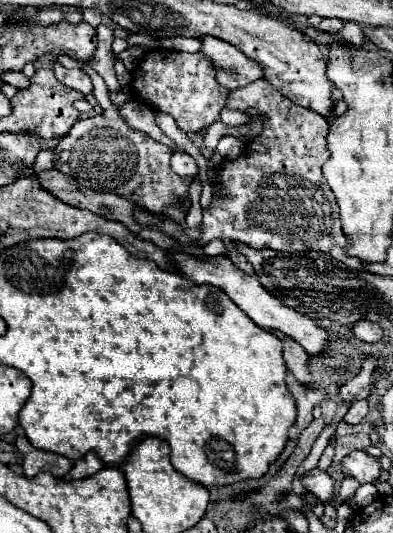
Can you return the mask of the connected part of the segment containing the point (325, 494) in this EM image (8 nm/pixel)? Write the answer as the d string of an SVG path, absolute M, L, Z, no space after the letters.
M314 468L314 470L310 470L310 472L302 478L302 482L304 482L304 488L306 488L308 492L312 492L320 502L324 502L324 504L334 504L334 506L338 504L338 502L334 500L334 480L332 480L326 472Z

